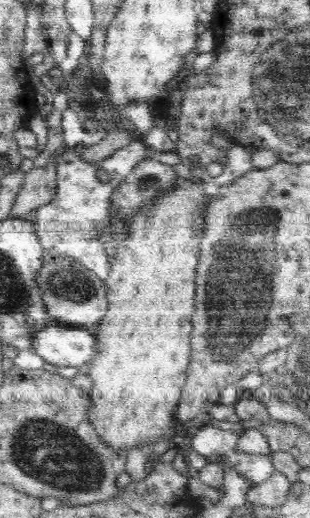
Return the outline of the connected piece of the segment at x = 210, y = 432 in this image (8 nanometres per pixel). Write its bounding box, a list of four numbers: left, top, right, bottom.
[190,424,240,460]

